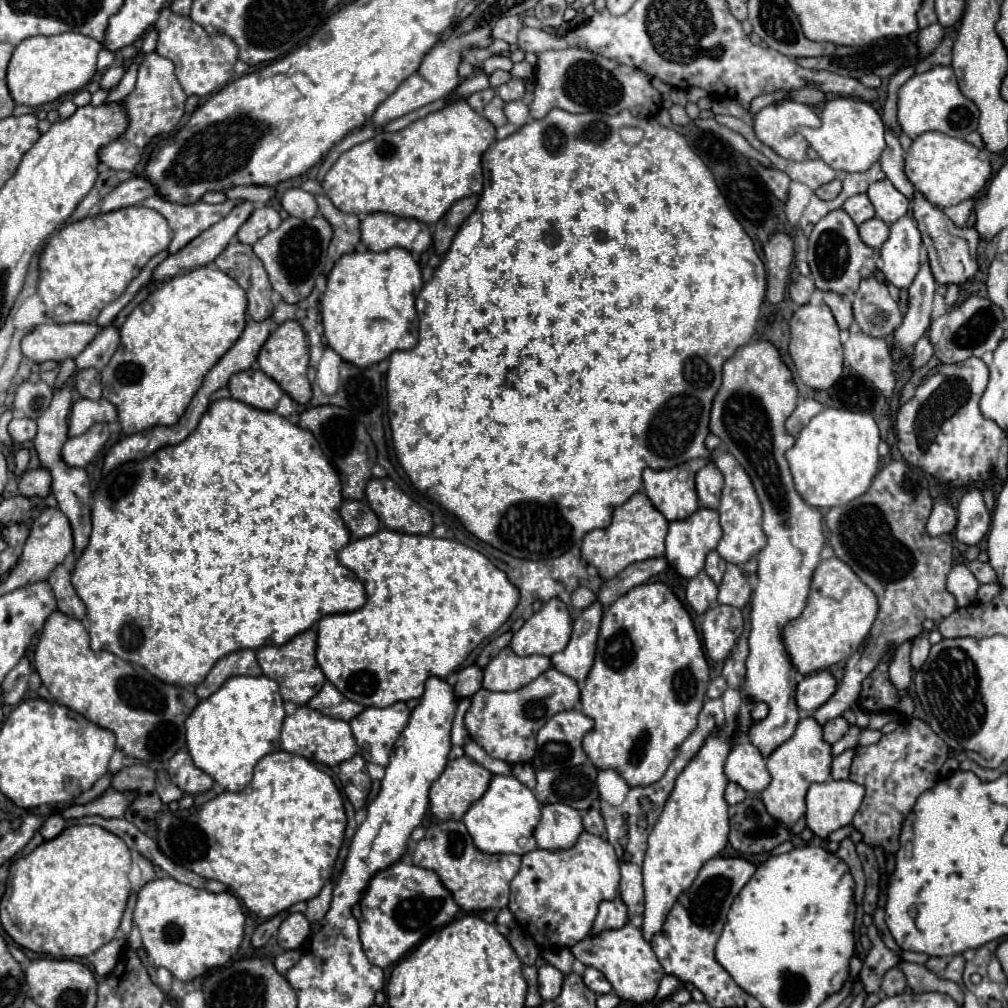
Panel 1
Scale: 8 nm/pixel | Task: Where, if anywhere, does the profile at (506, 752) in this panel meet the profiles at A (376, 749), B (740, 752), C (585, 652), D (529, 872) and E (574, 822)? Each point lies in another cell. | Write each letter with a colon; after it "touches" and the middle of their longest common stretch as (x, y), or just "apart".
A: apart
B: apart
C: touches (565, 674)
D: apart
E: apart

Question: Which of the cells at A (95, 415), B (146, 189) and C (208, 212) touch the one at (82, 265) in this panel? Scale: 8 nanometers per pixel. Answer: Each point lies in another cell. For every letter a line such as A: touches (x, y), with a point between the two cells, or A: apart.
A: apart
B: touches (121, 208)
C: touches (165, 219)

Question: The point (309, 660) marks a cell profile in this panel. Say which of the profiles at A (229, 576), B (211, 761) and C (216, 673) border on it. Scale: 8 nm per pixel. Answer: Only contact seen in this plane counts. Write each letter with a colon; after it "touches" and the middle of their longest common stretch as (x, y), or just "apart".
A: touches (287, 642)
B: touches (278, 687)
C: touches (258, 663)

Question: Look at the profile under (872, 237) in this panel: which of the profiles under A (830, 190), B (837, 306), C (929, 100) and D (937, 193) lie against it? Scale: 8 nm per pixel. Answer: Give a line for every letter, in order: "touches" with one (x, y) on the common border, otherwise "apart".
A: apart
B: apart
C: apart
D: apart

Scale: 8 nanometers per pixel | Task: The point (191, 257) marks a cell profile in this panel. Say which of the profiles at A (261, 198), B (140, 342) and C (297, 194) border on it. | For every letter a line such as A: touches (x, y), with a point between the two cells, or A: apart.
A: touches (250, 200)
B: touches (185, 272)
C: apart

